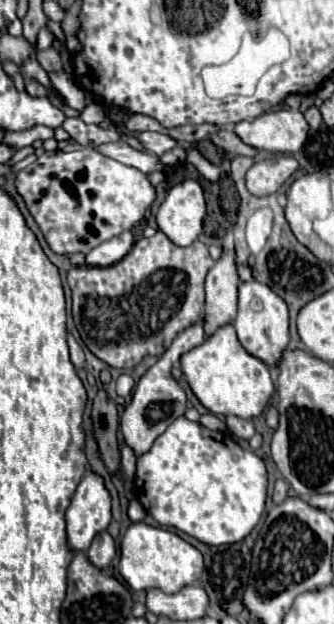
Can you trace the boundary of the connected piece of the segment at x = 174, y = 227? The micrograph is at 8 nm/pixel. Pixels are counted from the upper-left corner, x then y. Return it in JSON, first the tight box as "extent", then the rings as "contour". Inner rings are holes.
{"extent":[157,180,205,246],"contour":[[[195,180],[173,186],[159,206],[157,226],[177,246],[189,246],[203,232],[205,196]]]}

